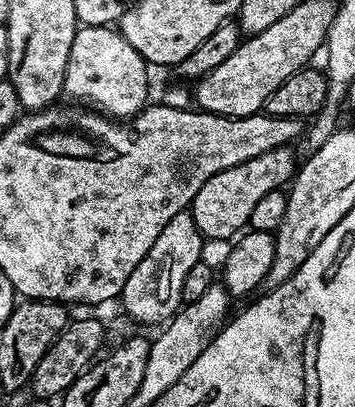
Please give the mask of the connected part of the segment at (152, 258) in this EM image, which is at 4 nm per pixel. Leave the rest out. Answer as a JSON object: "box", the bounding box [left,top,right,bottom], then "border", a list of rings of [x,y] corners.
{"box":[120,210,204,325],"border":[[[189,210],[176,213],[176,217],[172,217],[164,229],[160,229],[160,237],[156,237],[156,245],[148,249],[144,261],[132,269],[120,296],[121,310],[123,307],[138,323],[162,325],[174,318],[184,303],[181,297],[184,279],[188,271],[203,258],[202,243],[204,236],[198,232]]]}

